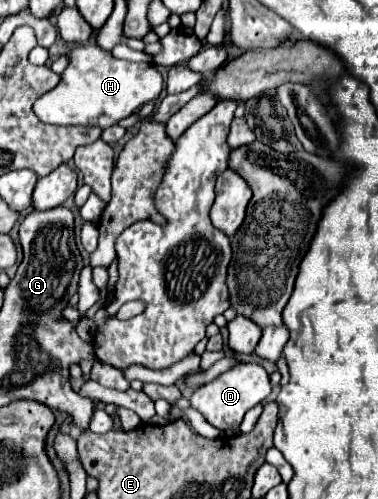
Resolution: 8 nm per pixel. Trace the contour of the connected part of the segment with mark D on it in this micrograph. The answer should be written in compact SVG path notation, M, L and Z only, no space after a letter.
M240 362L240 364L232 366L228 372L214 378L210 384L196 388L190 398L190 406L194 410L198 410L206 418L206 422L212 424L214 428L218 428L222 432L236 432L244 414L252 406L256 406L264 398L268 398L270 390L272 390L270 376L260 364L242 364Z

